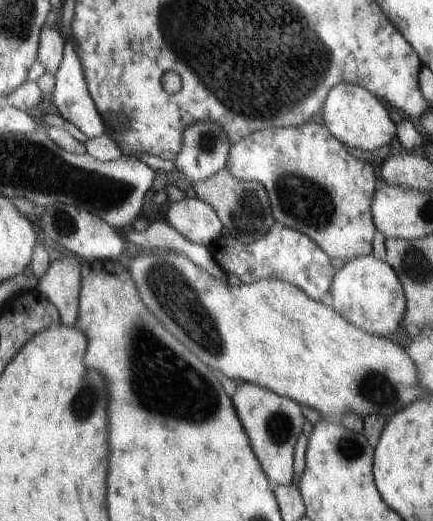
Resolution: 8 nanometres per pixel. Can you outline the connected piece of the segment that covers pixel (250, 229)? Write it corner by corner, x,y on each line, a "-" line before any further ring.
230,168
209,180
193,183
193,188
198,194
197,197
209,202
218,211
227,232
236,236
241,242
250,244
259,238
266,237
278,223
273,215
274,209
271,209
273,206
267,187
262,182
245,182
238,179

